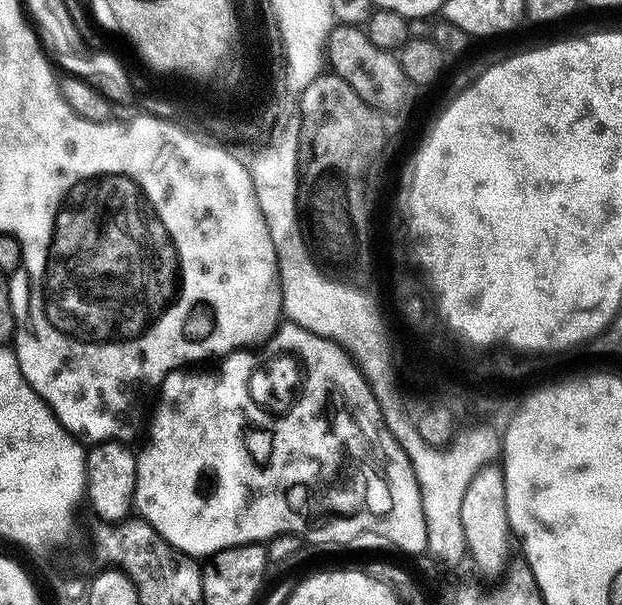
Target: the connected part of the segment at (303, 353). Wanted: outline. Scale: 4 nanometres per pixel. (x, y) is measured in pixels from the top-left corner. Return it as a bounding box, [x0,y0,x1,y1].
[134,322,428,558]

